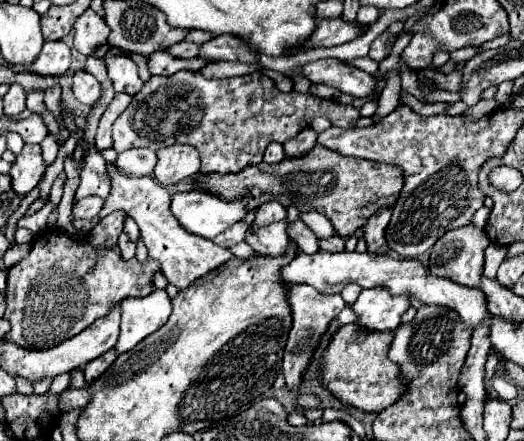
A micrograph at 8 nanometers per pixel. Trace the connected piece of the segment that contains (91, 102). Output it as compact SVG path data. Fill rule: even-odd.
M78 71L72 75L72 81L74 81L74 95L80 103L88 105L88 107L94 107L102 95L102 89L100 89L100 83L86 71Z

